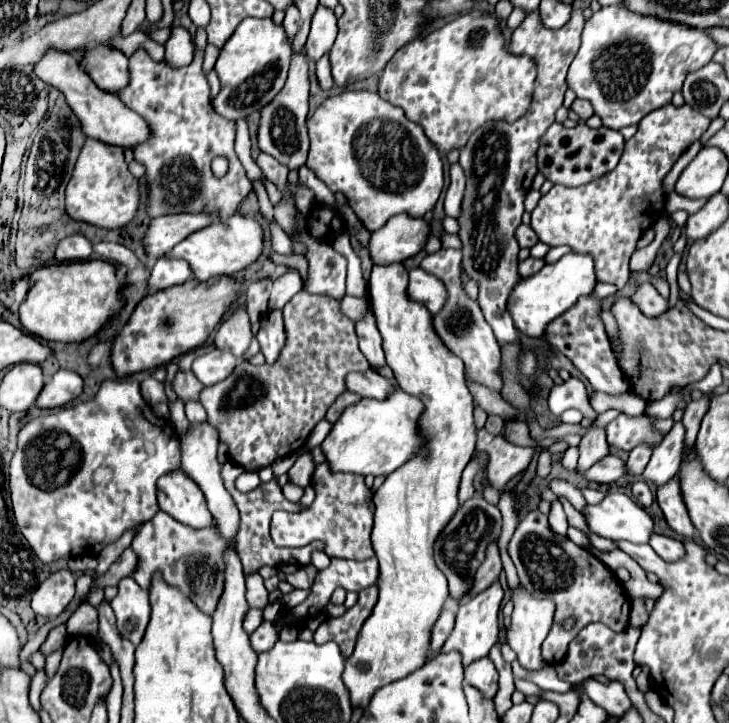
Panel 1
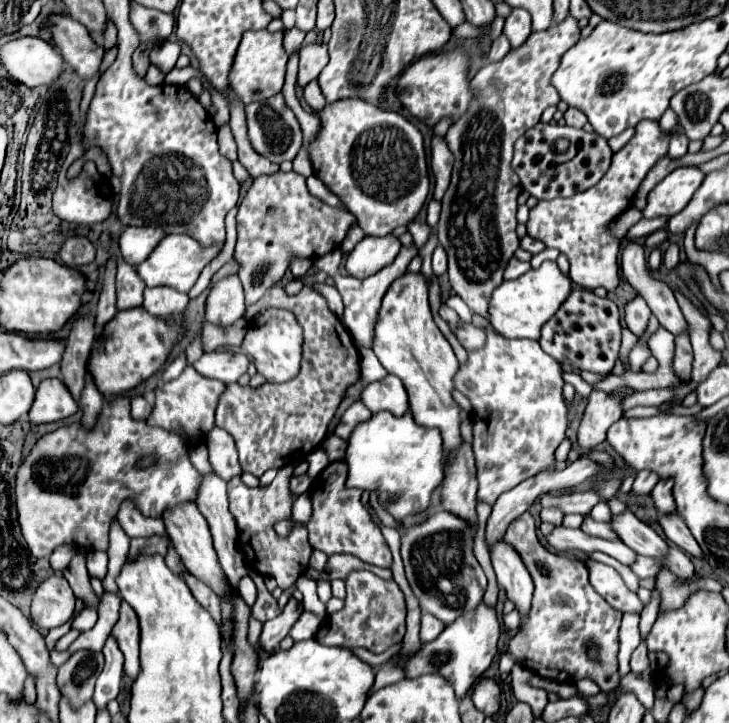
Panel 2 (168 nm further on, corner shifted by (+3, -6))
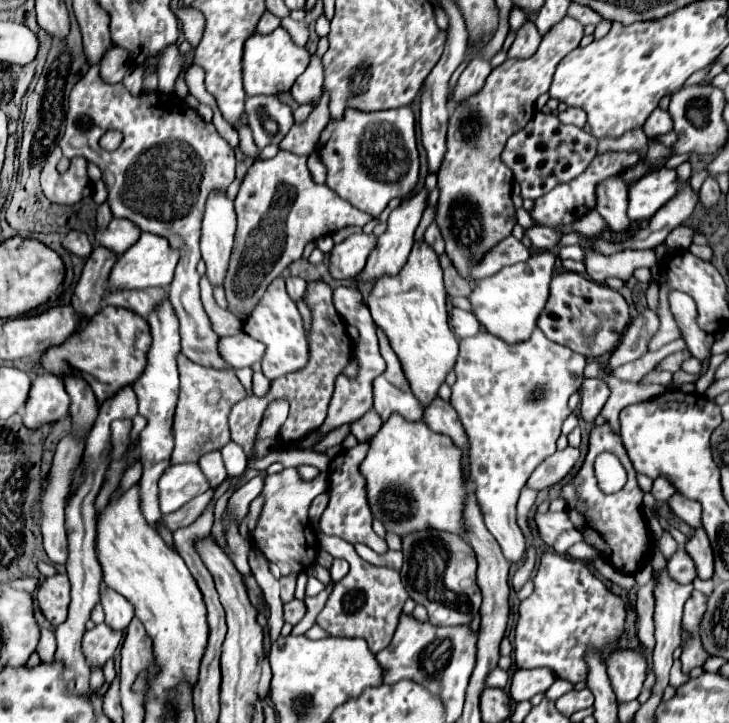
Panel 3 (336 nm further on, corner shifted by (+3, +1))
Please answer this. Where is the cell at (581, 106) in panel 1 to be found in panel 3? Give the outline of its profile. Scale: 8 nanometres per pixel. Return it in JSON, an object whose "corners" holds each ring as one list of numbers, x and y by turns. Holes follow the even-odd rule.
{"corners":[[568,107,566,111,562,111,558,115,558,119,562,123,568,123,568,125,576,125,576,127,584,127,586,125,586,113,582,109,576,109,576,107]]}

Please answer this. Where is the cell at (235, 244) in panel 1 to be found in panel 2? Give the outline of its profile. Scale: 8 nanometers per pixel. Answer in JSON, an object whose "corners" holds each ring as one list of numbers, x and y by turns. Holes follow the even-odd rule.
{"corners":[[170,234,164,236,152,250,152,254,142,264,136,266,136,272,148,288,168,286,180,292,188,292,198,280,202,268,220,252,220,248,222,246,212,246,210,250,202,250,202,246,198,246,198,242,194,242,194,238,190,238,188,234]]}

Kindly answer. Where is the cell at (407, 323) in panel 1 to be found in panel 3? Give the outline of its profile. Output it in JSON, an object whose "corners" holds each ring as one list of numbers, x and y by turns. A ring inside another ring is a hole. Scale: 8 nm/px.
{"corners":[[414,243,414,249,400,273,378,279,366,303,374,323,390,339,392,351,398,353,412,393,426,409,434,397,438,397,438,389,454,369,458,357,458,339,448,325,446,289,438,255,426,243]]}

